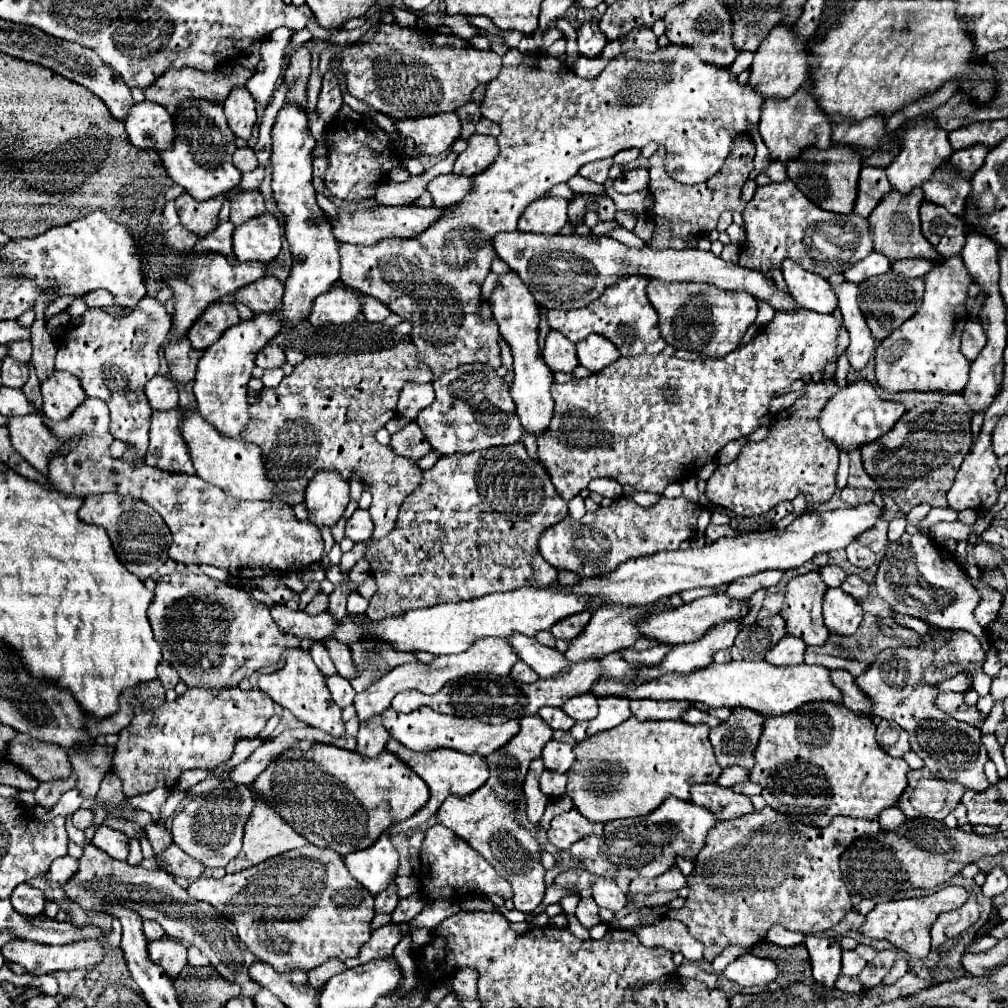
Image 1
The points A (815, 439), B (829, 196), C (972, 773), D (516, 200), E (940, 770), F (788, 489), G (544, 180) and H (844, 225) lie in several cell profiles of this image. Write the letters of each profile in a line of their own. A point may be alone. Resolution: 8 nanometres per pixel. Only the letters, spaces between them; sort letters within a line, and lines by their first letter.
A F
B
C E
D G
H

